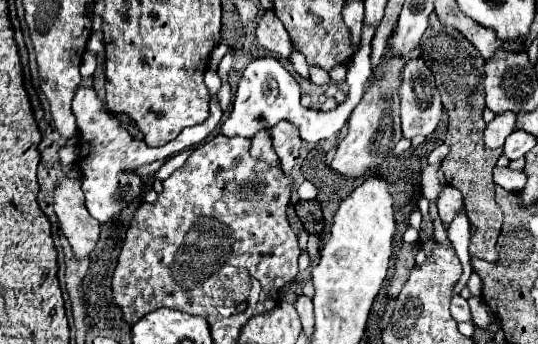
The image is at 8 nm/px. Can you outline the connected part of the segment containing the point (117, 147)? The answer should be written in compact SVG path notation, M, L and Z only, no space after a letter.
M219 43L211 51L209 65L205 71L205 85L207 85L209 95L211 95L209 117L199 125L183 129L179 137L175 137L173 141L169 141L167 145L161 145L161 147L149 147L143 140L131 137L127 133L127 129L111 113L105 111L101 99L97 97L97 93L93 89L85 89L85 87L77 89L77 93L71 101L71 111L77 119L77 131L79 131L79 169L83 173L81 189L85 195L85 207L91 213L91 217L95 217L99 223L105 223L105 221L117 217L127 203L131 203L137 195L141 195L143 179L137 177L135 173L138 167L151 164L157 159L167 157L167 155L181 153L183 149L189 149L191 145L199 145L215 131L215 127L219 127L221 117L223 117L223 109L219 107L219 101L217 101L217 91L221 87L217 67L227 51L229 51L227 45Z

